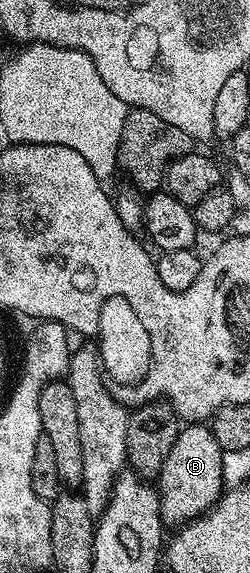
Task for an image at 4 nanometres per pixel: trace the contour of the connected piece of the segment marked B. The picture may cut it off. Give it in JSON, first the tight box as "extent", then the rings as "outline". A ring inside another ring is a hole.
{"extent":[158,424,226,528],"outline":[[[188,424],[183,427],[174,440],[174,448],[170,448],[170,456],[166,456],[166,464],[162,464],[162,472],[158,479],[158,493],[160,496],[160,514],[164,517],[164,525],[168,528],[179,528],[186,522],[205,514],[219,501],[226,489],[224,481],[224,451],[218,440],[214,440],[211,429],[204,424]]]}

